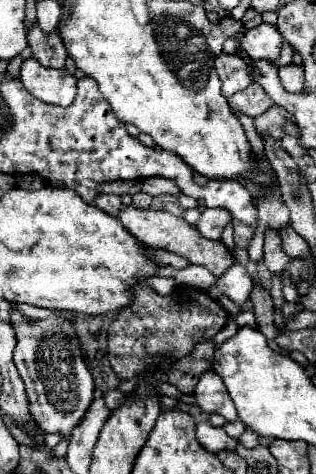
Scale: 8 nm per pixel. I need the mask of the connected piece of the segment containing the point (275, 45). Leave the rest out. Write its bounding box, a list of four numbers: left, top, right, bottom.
[241,24,283,62]

